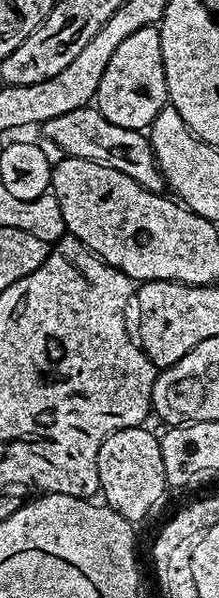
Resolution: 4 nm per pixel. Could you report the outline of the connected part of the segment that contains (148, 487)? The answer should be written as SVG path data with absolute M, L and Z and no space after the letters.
M143 426L111 431L106 441L102 441L102 449L98 449L99 494L104 495L103 502L107 506L133 525L146 518L159 505L164 491L169 490L157 432L148 430Z

